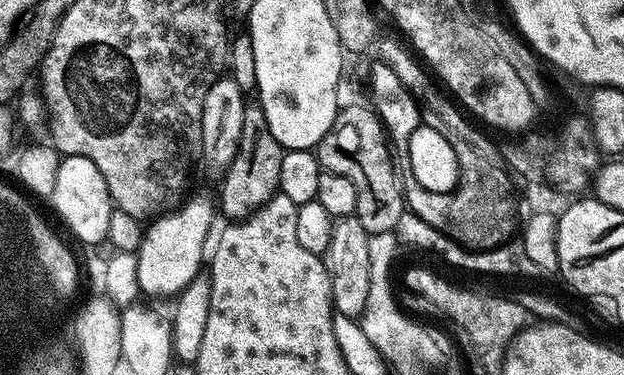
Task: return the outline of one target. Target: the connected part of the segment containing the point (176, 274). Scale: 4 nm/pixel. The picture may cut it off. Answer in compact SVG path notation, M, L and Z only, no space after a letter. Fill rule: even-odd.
M192 198L178 206L176 210L162 214L148 223L141 240L141 248L136 253L138 284L142 295L176 296L202 269L201 253L205 250L205 241L208 240L209 229L213 226L215 206L205 198Z

